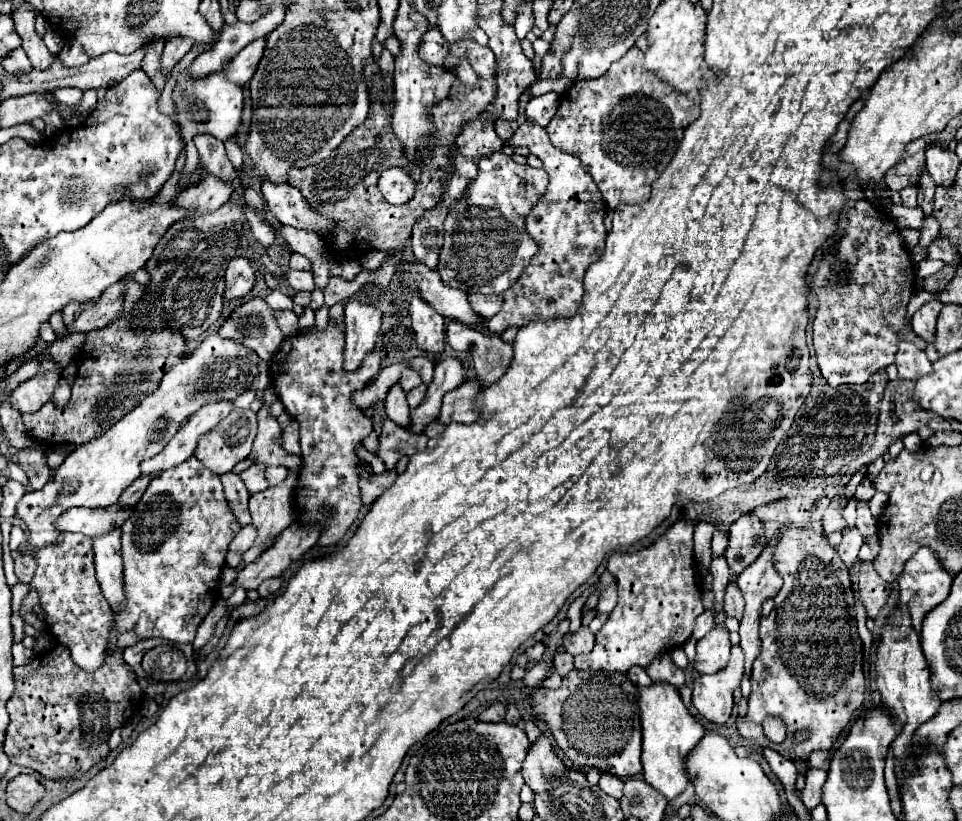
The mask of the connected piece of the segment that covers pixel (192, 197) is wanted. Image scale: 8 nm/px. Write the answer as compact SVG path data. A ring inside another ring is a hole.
M208 174L204 182L200 182L198 186L190 186L184 192L180 192L176 204L190 208L194 212L192 216L200 216L218 210L222 204L230 200L232 194L234 194L232 180L222 180Z

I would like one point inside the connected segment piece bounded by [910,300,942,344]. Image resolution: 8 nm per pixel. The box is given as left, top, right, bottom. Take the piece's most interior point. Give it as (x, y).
(923, 322)

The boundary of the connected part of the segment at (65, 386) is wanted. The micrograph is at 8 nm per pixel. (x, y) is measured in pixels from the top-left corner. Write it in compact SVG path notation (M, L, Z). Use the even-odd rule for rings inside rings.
M60 378L58 386L54 390L54 402L56 402L56 406L64 406L70 400L70 388L72 386L64 378Z

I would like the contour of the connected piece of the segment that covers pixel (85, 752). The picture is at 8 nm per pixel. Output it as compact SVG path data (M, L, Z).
M120 632L112 640L112 648L108 648L106 652L104 666L94 672L86 672L78 668L72 662L68 648L62 644L56 644L54 648L40 652L26 666L14 668L16 688L12 698L8 700L10 724L6 728L6 740L4 740L4 752L10 758L10 762L18 766L28 766L40 772L48 780L62 780L62 778L80 778L100 760L104 760L110 752L108 738L112 730L130 722L130 718L138 712L140 706L142 688L138 686L130 666L122 660L122 652L138 642L140 636L136 636L136 632Z

